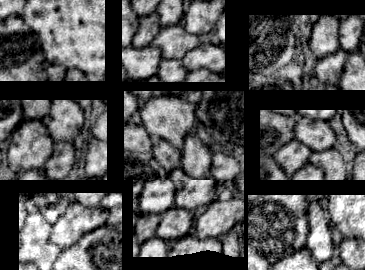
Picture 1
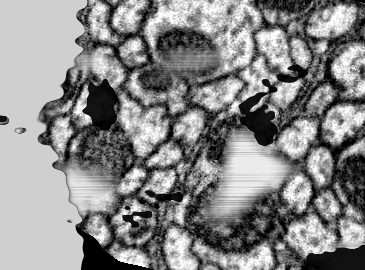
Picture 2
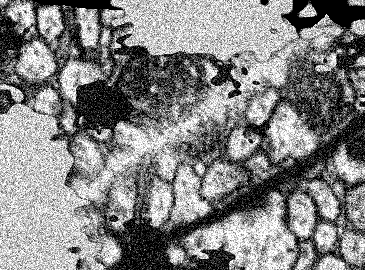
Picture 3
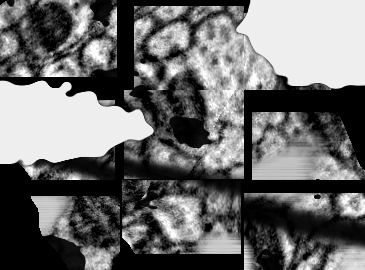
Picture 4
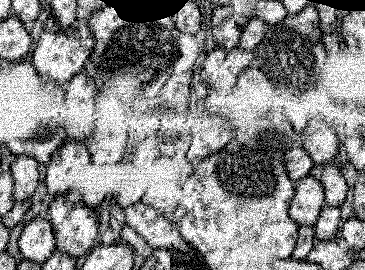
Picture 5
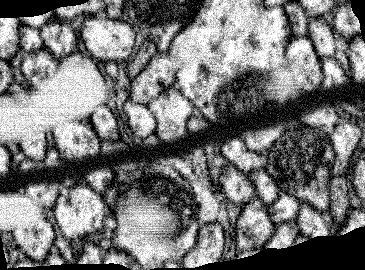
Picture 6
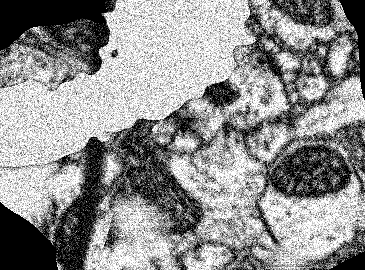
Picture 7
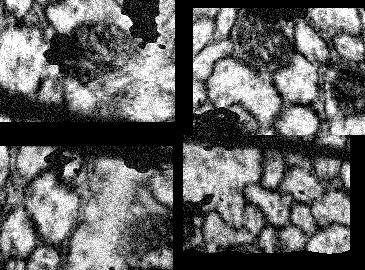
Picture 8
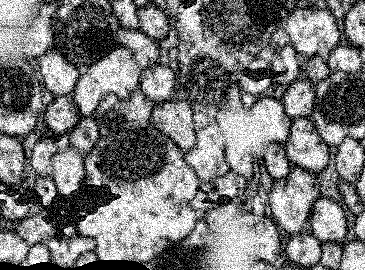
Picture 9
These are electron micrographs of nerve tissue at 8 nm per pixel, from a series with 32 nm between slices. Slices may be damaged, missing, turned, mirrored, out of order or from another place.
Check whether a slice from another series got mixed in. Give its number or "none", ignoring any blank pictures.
7

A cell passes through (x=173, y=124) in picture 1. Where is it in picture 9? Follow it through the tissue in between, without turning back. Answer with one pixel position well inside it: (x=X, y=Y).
(x=308, y=29)

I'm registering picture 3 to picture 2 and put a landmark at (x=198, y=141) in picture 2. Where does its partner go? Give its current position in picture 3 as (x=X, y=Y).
(x=228, y=132)

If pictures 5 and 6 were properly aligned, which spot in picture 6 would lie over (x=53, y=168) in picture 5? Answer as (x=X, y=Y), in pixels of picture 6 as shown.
(x=62, y=143)

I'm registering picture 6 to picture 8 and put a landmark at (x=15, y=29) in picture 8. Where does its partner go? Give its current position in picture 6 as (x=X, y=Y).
(x=81, y=234)

